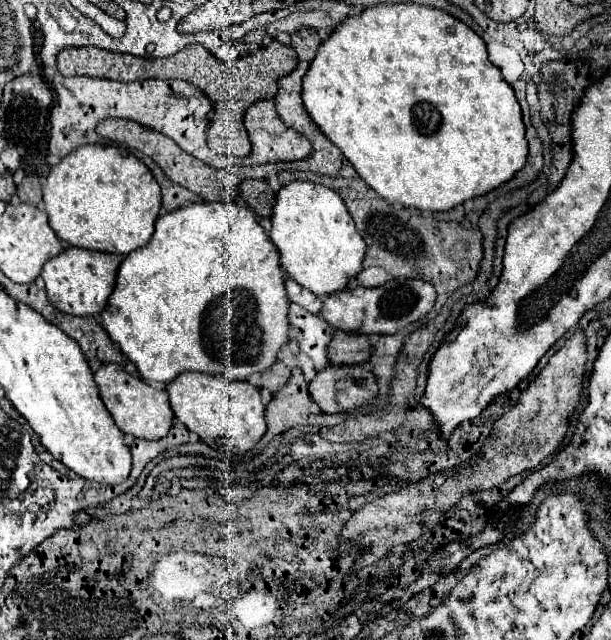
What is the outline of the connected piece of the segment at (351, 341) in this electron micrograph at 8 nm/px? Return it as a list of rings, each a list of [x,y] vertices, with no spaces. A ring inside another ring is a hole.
[[[336,331],[328,345],[328,361],[332,365],[358,365],[370,357],[370,341],[360,333]]]

